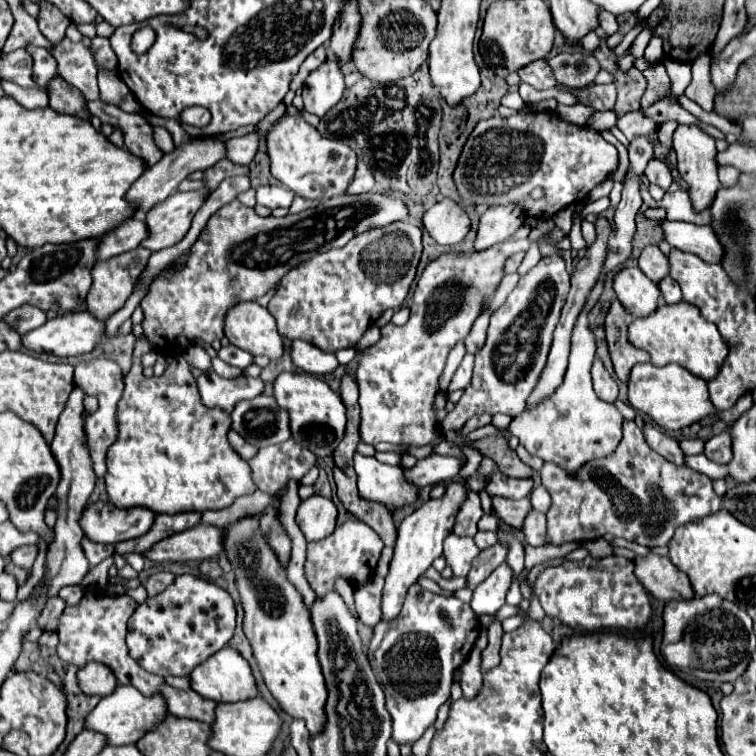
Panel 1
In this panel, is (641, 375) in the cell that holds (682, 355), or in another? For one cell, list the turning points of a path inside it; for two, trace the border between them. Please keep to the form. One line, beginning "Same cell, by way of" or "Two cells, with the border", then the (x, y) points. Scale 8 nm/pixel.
Two cells, with the border (650, 362), (659, 367), (676, 363), (708, 382)

